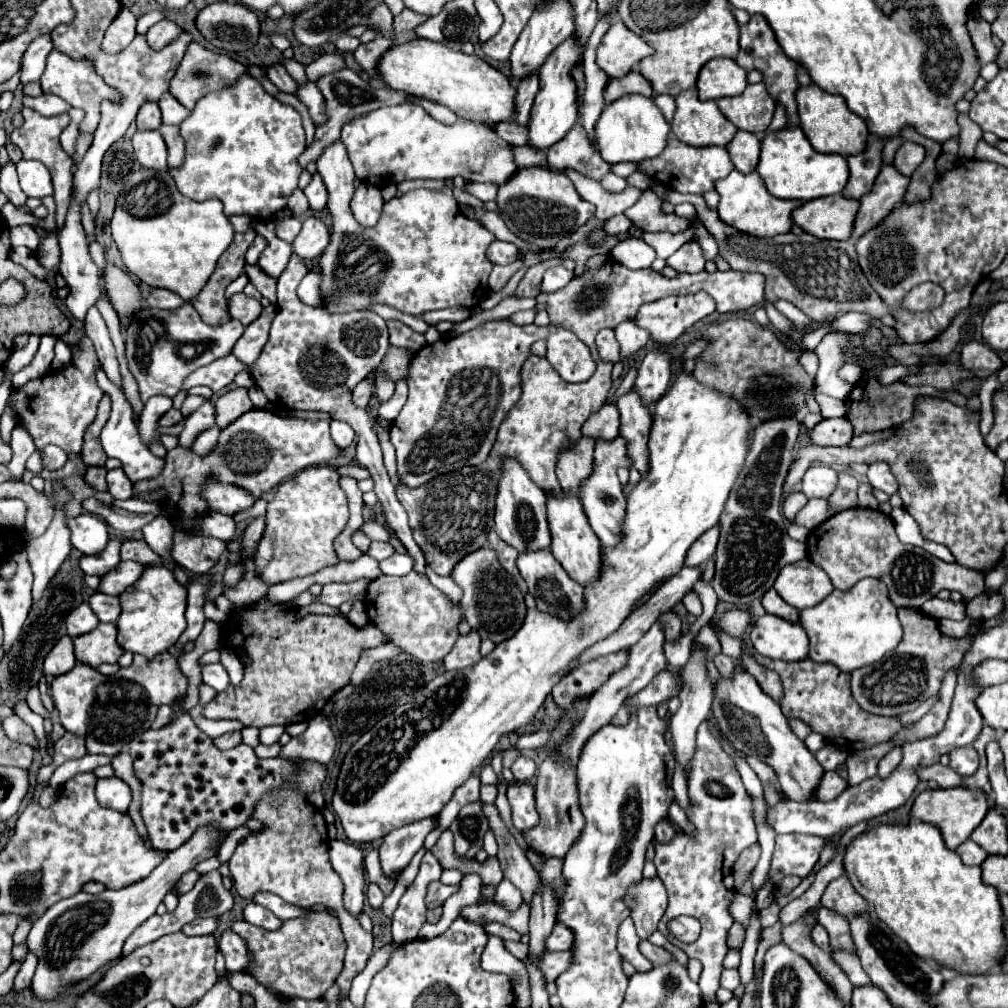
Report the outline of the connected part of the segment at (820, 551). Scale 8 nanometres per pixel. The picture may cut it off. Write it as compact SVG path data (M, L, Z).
M847 508L843 512L833 514L823 524L819 524L815 530L811 530L811 536L807 540L807 554L809 554L811 562L815 562L819 568L823 568L827 572L829 580L833 582L833 586L837 590L849 590L855 582L859 582L861 578L867 578L867 576L883 580L883 584L889 588L889 596L891 596L893 604L899 608L909 608L909 606L921 608L939 590L957 590L963 594L965 600L971 600L985 590L983 572L975 572L973 568L963 568L961 564L947 564L947 562L931 556L923 548L907 546L907 544L899 542L895 528L893 528L893 520L889 516L885 516L883 512L871 510L871 508Z

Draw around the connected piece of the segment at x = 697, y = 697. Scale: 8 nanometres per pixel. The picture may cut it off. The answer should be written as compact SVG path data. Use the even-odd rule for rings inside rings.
M693 650L683 674L681 674L685 688L679 694L681 706L679 710L673 714L669 730L671 730L671 742L673 742L673 750L675 750L675 760L677 764L683 768L683 774L687 776L687 772L691 770L691 754L695 754L695 732L699 728L699 724L703 720L707 720L709 712L711 712L711 704L713 704L713 690L711 690L711 682L707 678L707 670L705 670L705 654L703 650Z

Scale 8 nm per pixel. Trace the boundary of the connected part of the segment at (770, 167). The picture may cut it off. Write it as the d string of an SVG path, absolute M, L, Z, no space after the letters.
M783 128L779 132L767 134L761 140L761 156L759 156L759 164L757 164L757 174L761 176L761 180L765 182L765 188L779 198L789 198L789 200L813 200L819 198L819 194L823 196L831 196L831 194L839 194L849 178L849 170L847 170L847 160L839 154L821 154L817 150L811 148L809 140L805 138L805 134L799 128Z

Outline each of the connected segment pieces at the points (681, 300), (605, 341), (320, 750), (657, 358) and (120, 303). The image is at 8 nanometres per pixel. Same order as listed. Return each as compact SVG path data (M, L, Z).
M695 292L695 294L687 294L687 296L667 296L663 300L655 300L655 302L647 302L639 308L637 316L635 316L635 324L643 330L649 332L651 340L657 346L669 346L673 344L687 328L691 328L695 322L699 322L701 318L709 316L715 312L715 300L711 300L711 296L707 296L707 292Z
M605 328L597 334L597 350L599 350L601 360L607 360L607 362L617 362L619 360L619 344L615 340L613 330Z
M319 714L309 720L309 726L303 734L291 738L289 744L283 746L283 758L293 760L319 760L321 764L331 762L337 748L337 736L331 730L331 722L327 716Z
M651 350L639 370L633 390L641 396L643 406L653 406L667 390L671 382L671 358L663 350Z
M107 264L103 280L105 280L103 288L107 290L111 302L113 302L115 310L119 312L121 318L131 318L143 306L141 304L141 296L139 296L139 288L117 266Z

